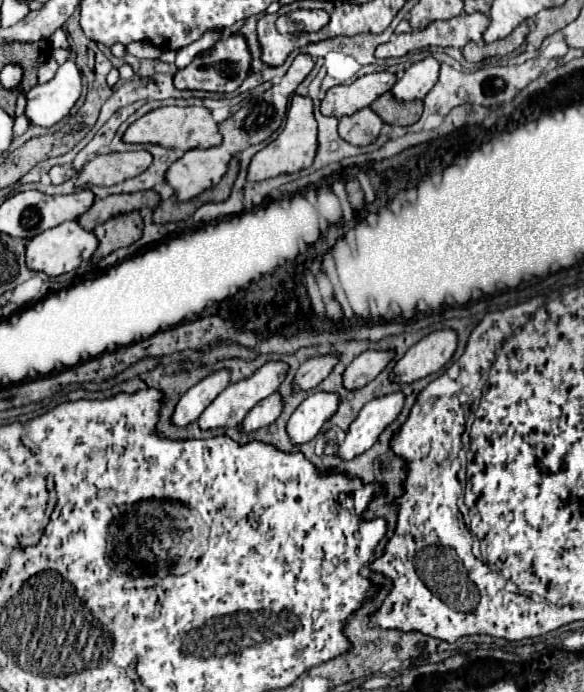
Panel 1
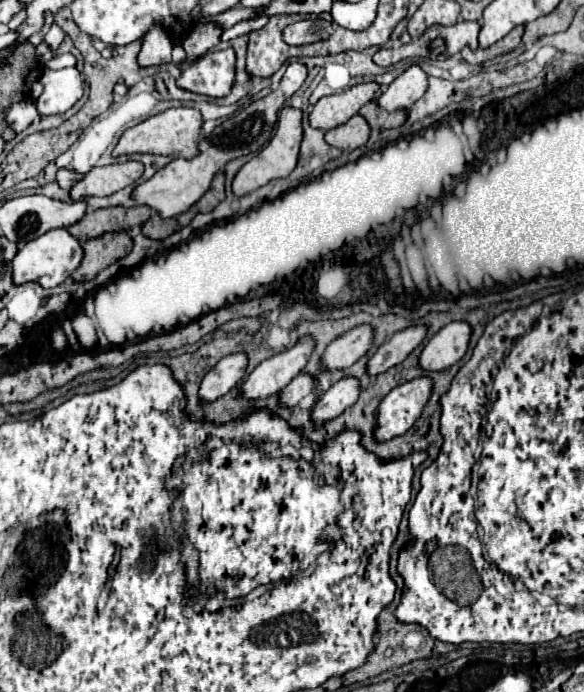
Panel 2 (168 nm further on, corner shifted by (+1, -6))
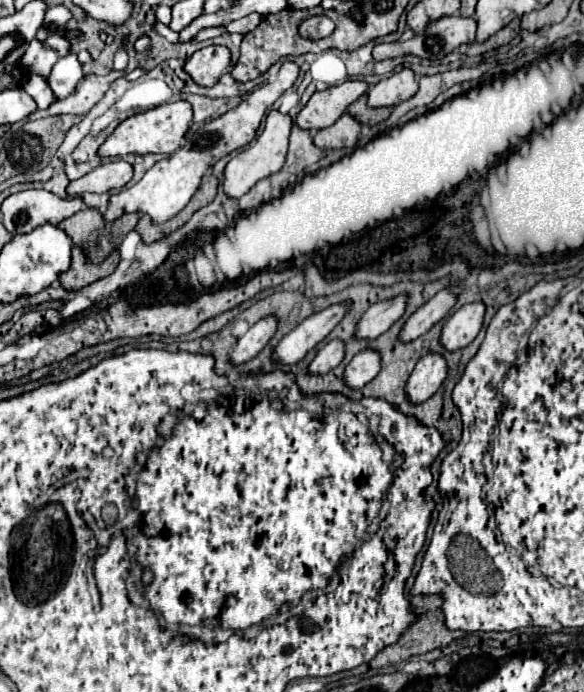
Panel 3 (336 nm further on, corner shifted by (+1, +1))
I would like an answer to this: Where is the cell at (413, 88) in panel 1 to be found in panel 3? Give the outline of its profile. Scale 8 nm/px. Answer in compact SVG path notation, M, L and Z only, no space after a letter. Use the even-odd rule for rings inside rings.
M404 67L370 89L368 107L394 107L410 99L416 91L418 91L418 81L414 71L410 67Z

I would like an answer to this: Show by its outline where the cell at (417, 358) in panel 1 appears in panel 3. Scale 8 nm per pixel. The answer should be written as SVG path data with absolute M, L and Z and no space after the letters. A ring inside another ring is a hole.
M468 303L460 307L442 329L442 345L448 351L462 349L474 341L484 321L484 303Z

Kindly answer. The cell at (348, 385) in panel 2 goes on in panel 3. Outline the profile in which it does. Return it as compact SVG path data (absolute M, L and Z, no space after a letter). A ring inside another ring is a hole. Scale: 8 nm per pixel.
M368 347L368 349L362 349L348 365L346 365L346 371L344 371L344 381L348 387L352 389L360 389L364 387L368 381L372 381L378 371L380 371L380 355L376 349Z

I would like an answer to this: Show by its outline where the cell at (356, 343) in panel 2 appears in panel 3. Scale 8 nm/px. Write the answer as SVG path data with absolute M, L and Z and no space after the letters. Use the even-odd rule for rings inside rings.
M398 295L394 299L374 303L360 319L356 327L356 335L360 339L376 339L404 315L406 303L408 303L408 295Z

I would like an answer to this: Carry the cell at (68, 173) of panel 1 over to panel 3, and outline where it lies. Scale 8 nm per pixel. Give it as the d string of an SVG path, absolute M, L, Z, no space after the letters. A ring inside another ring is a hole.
M72 163L70 167L66 167L66 175L68 175L70 181L80 179L82 175L86 175L90 171L92 171L92 165L90 163Z

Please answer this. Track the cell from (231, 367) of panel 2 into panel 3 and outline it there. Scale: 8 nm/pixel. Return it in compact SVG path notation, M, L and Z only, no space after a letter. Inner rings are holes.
M266 317L260 319L258 323L254 323L246 335L242 335L234 347L234 351L230 353L230 361L232 363L246 363L252 357L256 357L264 345L274 337L278 329L278 319L276 317Z

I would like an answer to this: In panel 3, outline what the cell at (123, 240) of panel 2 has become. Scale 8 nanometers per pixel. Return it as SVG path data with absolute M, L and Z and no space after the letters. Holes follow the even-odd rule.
M72 247L72 265L66 273L60 275L60 283L66 291L78 291L102 277L108 277L116 269L118 263L120 263L118 251L114 251L100 265L94 265L94 263L86 261L86 257L82 255L82 251L78 247Z

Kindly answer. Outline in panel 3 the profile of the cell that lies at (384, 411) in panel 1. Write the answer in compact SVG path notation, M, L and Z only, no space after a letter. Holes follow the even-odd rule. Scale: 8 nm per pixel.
M428 353L416 363L406 383L406 393L412 403L422 403L438 391L444 379L446 379L446 359L438 353Z

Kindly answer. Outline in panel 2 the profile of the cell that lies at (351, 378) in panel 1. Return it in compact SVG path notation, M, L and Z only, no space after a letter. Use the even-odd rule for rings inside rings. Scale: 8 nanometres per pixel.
M414 326L414 328L406 328L398 334L394 334L390 340L386 340L376 354L370 358L368 362L368 370L370 374L382 374L388 368L400 364L426 336L426 328L424 326Z

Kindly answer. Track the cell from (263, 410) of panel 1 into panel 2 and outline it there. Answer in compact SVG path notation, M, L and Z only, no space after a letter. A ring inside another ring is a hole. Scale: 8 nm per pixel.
M298 374L284 390L278 394L280 408L294 408L304 396L308 396L314 390L314 380L308 374Z

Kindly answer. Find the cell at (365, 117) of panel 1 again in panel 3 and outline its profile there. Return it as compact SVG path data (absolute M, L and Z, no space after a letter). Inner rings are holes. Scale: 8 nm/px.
M344 113L334 125L320 129L314 135L314 145L322 149L342 149L342 147L354 147L360 135L360 123Z

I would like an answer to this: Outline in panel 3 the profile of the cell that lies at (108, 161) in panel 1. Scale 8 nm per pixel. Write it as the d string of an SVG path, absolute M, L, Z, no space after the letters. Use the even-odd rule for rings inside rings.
M110 161L96 169L92 169L88 175L70 181L66 187L66 193L70 197L82 195L82 193L106 193L112 189L124 187L132 179L132 165L126 161Z

